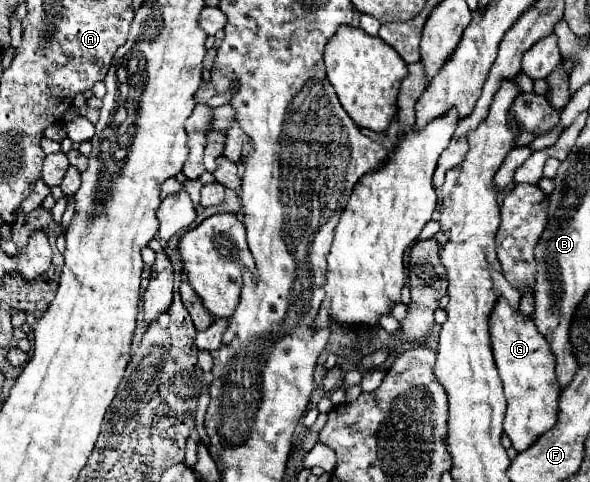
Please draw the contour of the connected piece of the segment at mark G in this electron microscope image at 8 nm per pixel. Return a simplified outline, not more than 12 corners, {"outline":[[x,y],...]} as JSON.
{"outline":[[505,299],[489,323],[521,453],[555,425],[555,355]]}

